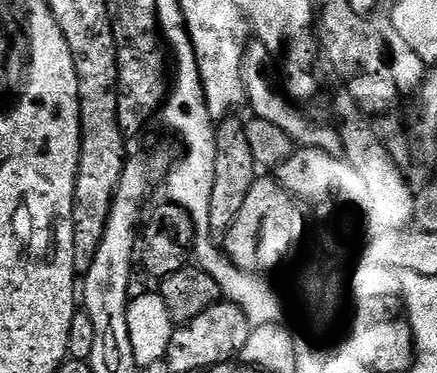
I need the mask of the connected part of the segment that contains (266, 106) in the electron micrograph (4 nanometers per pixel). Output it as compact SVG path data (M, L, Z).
M252 40L247 43L244 55L244 88L247 105L249 107L252 105L253 111L251 113L263 122L267 122L269 126L280 131L285 138L291 140L297 147L319 150L328 156L339 155L339 133L331 125L329 125L330 127L319 126L314 119L307 118L298 107L291 106L291 104L296 104L289 101L285 91L281 87L281 91L276 87L276 82L272 79L271 72L268 71L268 61L270 61L269 52L261 42Z

